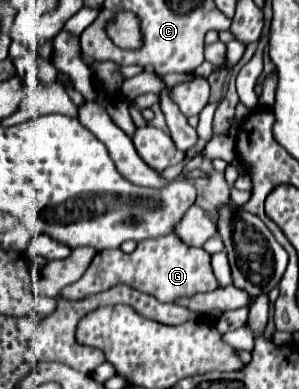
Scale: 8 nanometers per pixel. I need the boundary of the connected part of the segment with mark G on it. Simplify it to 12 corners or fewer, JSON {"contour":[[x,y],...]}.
{"contour":[[177,234],[97,252],[59,298],[117,284],[159,302],[211,292],[211,254]]}

